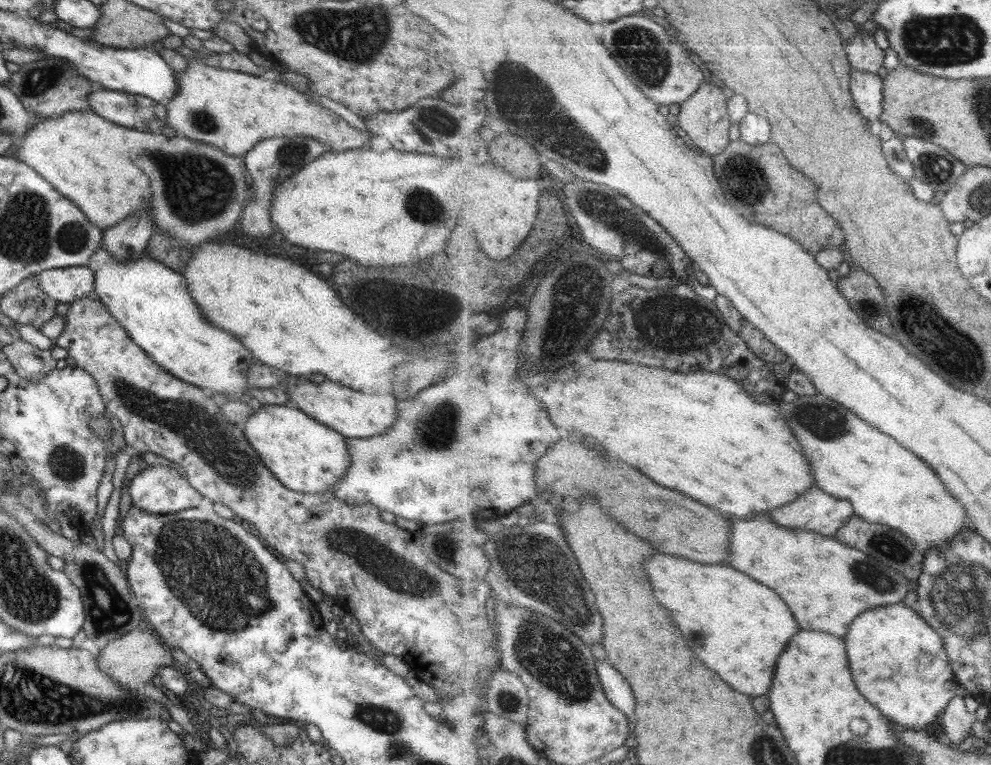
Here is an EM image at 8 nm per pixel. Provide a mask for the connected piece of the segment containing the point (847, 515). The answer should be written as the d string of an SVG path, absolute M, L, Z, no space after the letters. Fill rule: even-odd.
M817 486L809 489L809 492L795 500L795 503L790 503L785 505L785 507L771 511L773 521L781 526L786 526L789 529L801 528L833 537L836 536L837 531L841 527L844 527L854 515L856 515L856 510L849 501L837 499Z

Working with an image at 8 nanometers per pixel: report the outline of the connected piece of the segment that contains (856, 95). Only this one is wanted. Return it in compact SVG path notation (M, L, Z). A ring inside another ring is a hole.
M852 67L853 98L860 113L871 122L881 122L884 111L884 79L867 71Z

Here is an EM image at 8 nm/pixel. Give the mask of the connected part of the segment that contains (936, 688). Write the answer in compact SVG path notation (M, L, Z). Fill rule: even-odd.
M902 602L863 612L851 624L845 642L852 675L861 694L904 728L923 730L937 722L954 696L971 695L956 682L940 633L913 607Z

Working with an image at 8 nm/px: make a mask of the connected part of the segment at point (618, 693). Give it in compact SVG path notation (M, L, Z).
M596 662L596 669L601 676L601 682L604 685L604 691L618 709L621 709L627 716L629 722L635 722L635 696L633 690L629 686L629 682L623 678L623 674L619 670L615 670L611 664L607 662Z

